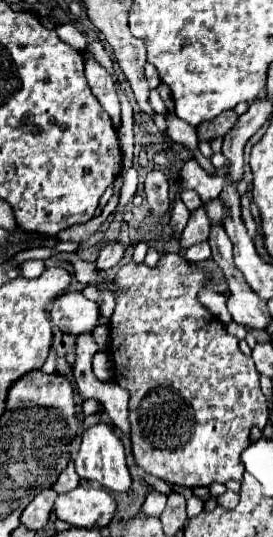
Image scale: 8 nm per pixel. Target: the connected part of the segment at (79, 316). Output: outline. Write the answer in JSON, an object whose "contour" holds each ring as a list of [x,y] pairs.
{"contour":[[[65,292],[53,300],[51,320],[63,332],[79,336],[83,332],[91,332],[97,326],[99,310],[97,304],[87,300],[81,292]]]}

